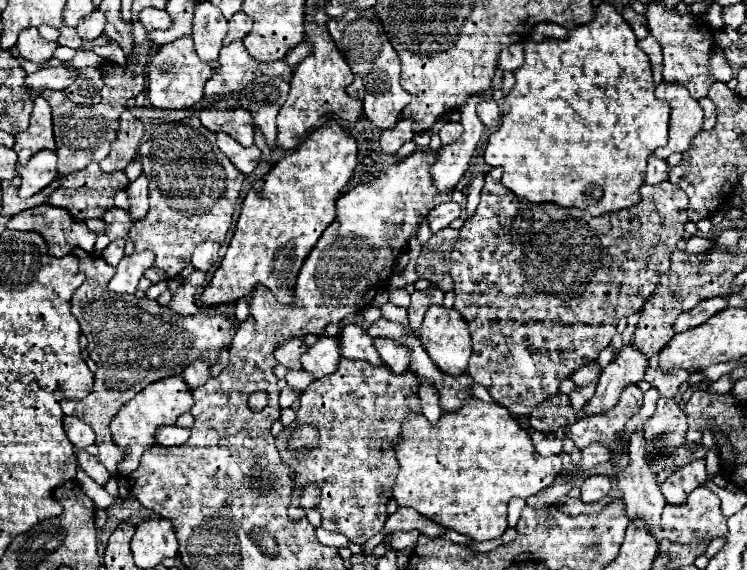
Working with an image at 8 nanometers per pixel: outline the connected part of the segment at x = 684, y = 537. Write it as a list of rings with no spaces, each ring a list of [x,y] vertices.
[[[698,487],[690,493],[686,504],[682,506],[670,506],[666,504],[662,520],[658,524],[652,524],[650,520],[642,520],[642,518],[634,518],[634,524],[638,528],[646,528],[658,542],[662,540],[670,540],[670,542],[680,542],[680,544],[690,544],[694,538],[718,538],[718,536],[726,536],[728,528],[726,528],[726,518],[720,510],[720,498],[706,487]]]

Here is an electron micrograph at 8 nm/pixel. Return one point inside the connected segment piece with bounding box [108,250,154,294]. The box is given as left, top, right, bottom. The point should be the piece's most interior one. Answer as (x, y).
(131, 269)

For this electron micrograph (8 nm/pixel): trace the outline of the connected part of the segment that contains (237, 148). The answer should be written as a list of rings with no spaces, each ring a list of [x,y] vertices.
[[[216,134],[216,144],[218,148],[228,156],[228,160],[244,174],[248,176],[260,162],[260,150],[258,146],[250,146],[250,148],[244,148],[240,144],[236,144],[236,140],[232,140],[230,136],[226,134]]]

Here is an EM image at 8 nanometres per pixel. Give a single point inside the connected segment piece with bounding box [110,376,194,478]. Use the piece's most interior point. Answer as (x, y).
(133, 428)

